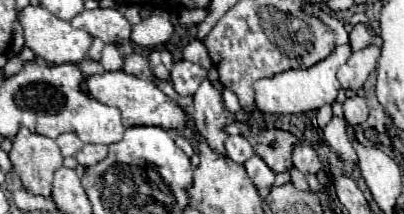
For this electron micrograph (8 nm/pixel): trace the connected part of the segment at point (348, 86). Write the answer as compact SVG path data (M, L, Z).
M368 46L364 50L358 50L350 56L350 60L338 70L338 80L344 90L358 90L370 76L370 72L376 68L376 62L380 58L378 46Z

